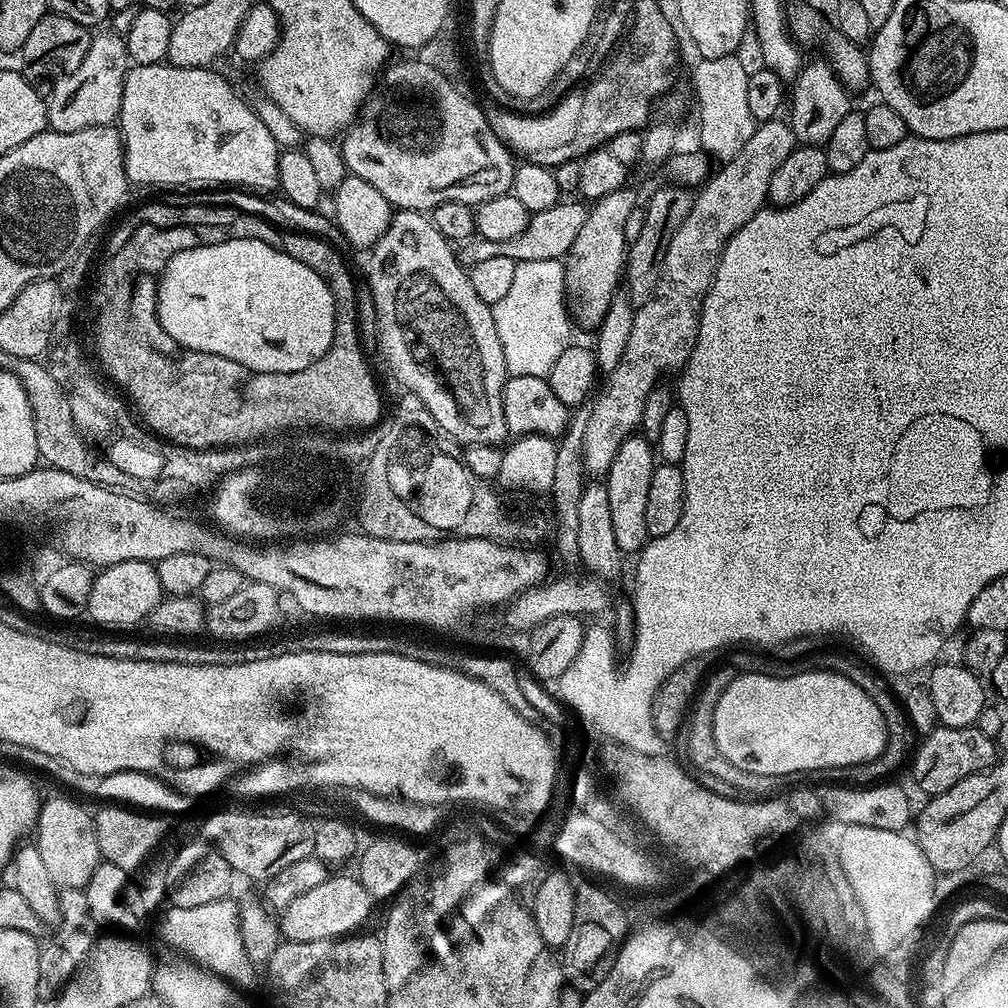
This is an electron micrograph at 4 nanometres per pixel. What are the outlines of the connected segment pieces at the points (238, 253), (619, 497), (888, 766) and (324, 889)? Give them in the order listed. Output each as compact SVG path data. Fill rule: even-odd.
M252 237L238 238L237 240L216 240L207 244L201 242L195 248L182 250L170 258L156 286L156 314L160 324L165 328L167 334L174 338L183 348L189 348L195 352L205 352L211 356L220 357L221 361L233 364L251 365L251 370L270 374L290 374L301 372L309 368L314 362L318 362L332 348L334 342L334 330L336 329L336 303L330 286L306 262L298 262L298 258L290 258L290 254L282 254L274 246L270 246L261 240Z
M633 434L626 438L626 442L622 442L622 446L618 446L618 454L614 454L614 462L610 462L608 467L606 483L610 494L614 536L618 538L618 546L625 554L639 554L650 539L646 530L646 497L650 495L657 463L657 453L648 437Z
M857 662L852 668L852 673L848 676L855 684L862 686L862 690L866 690L872 695L872 700L882 710L884 715L884 721L888 727L888 745L882 750L882 754L878 758L874 758L870 762L862 762L861 764L855 764L854 766L846 766L845 768L821 768L818 776L819 779L825 780L825 785L832 786L872 786L877 782L883 781L891 774L895 768L900 768L909 763L910 757L914 752L914 745L917 743L918 736L913 731L913 724L911 718L908 716L908 712L905 705L879 680L881 677L877 675L875 671L867 672L864 669L864 664Z
M329 875L322 886L314 886L314 890L306 890L306 894L294 898L278 916L280 934L284 940L294 942L318 942L333 940L339 936L350 936L361 931L360 928L372 916L374 901L359 879L352 876Z

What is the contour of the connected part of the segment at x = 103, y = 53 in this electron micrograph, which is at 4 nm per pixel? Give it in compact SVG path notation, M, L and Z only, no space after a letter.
M112 30L93 35L90 42L90 50L86 50L86 58L82 58L78 70L68 72L59 77L52 88L52 93L47 93L46 103L48 106L48 128L54 132L73 132L74 130L86 130L103 124L111 125L119 117L122 106L122 86L128 73L130 61L128 51L124 45L123 35Z

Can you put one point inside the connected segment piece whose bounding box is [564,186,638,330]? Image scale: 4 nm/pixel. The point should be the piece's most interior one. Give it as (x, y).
(594, 267)

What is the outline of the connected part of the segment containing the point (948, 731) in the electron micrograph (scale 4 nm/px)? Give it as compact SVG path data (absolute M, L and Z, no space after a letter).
M937 726L919 741L910 760L910 769L912 768L913 774L916 775L921 790L928 792L929 797L934 797L950 790L950 786L962 782L962 778L978 774L996 763L998 759L996 745L998 744L995 739L987 737L976 726L967 728Z

